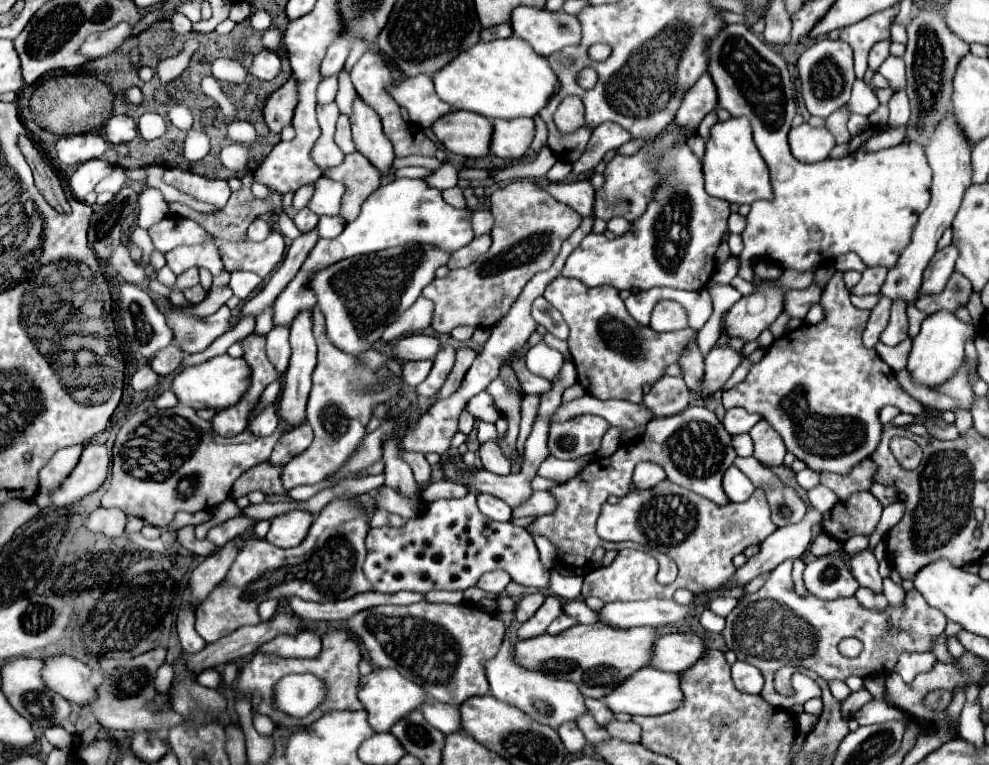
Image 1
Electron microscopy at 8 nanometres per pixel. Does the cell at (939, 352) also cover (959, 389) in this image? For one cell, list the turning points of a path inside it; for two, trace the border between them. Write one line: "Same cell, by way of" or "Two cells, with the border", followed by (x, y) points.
Two cells, with the border (928, 389), (937, 389), (940, 386), (947, 385), (958, 373), (960, 366), (963, 366), (963, 363), (965, 363)

